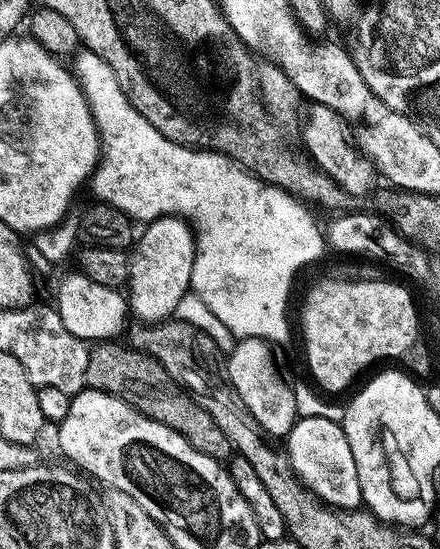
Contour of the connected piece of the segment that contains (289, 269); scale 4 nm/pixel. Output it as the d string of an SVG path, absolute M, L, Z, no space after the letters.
M82 50L73 60L74 79L82 87L98 128L98 166L88 181L88 188L94 191L93 199L111 204L135 222L158 220L161 216L179 216L186 221L194 229L196 245L190 287L208 305L208 310L212 310L236 338L256 336L270 342L288 339L290 324L286 321L286 303L290 300L294 275L305 264L320 259L322 251L328 248L323 229L322 232L318 229L313 214L306 209L309 207L297 196L259 180L253 172L224 154L190 148L166 138L134 108L104 58Z

